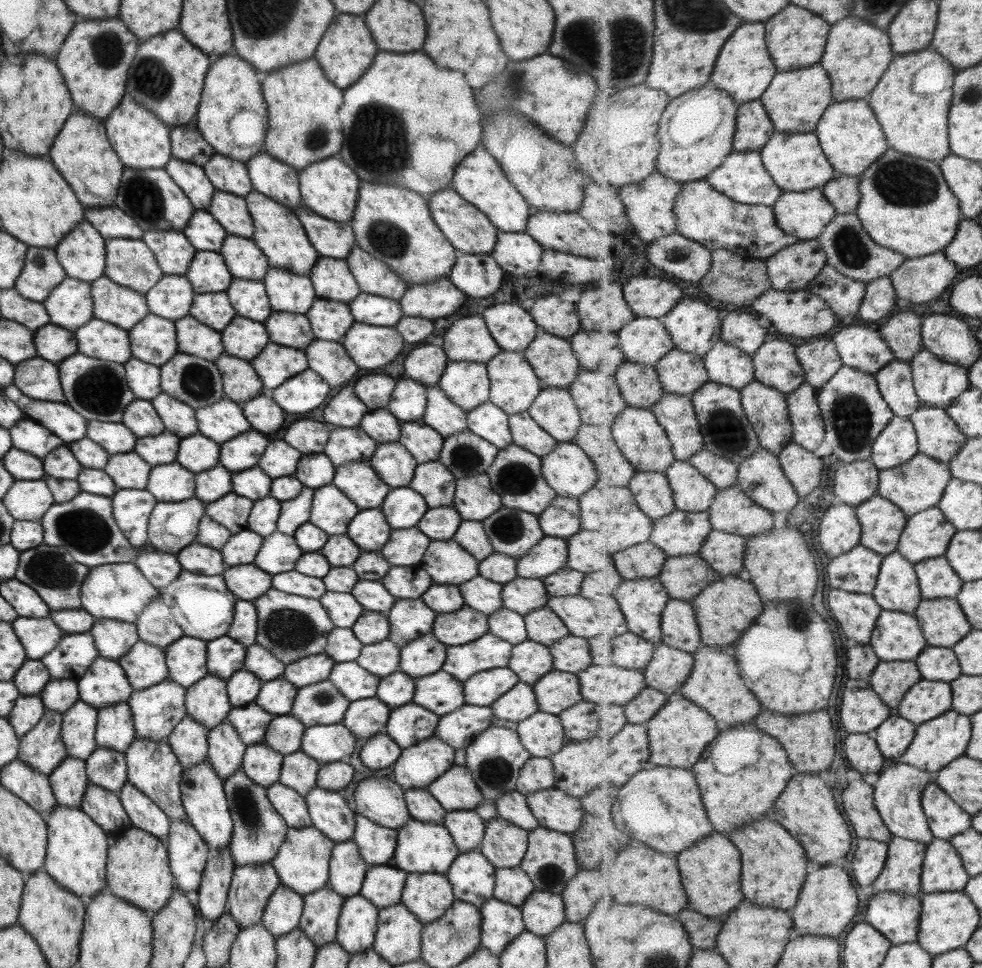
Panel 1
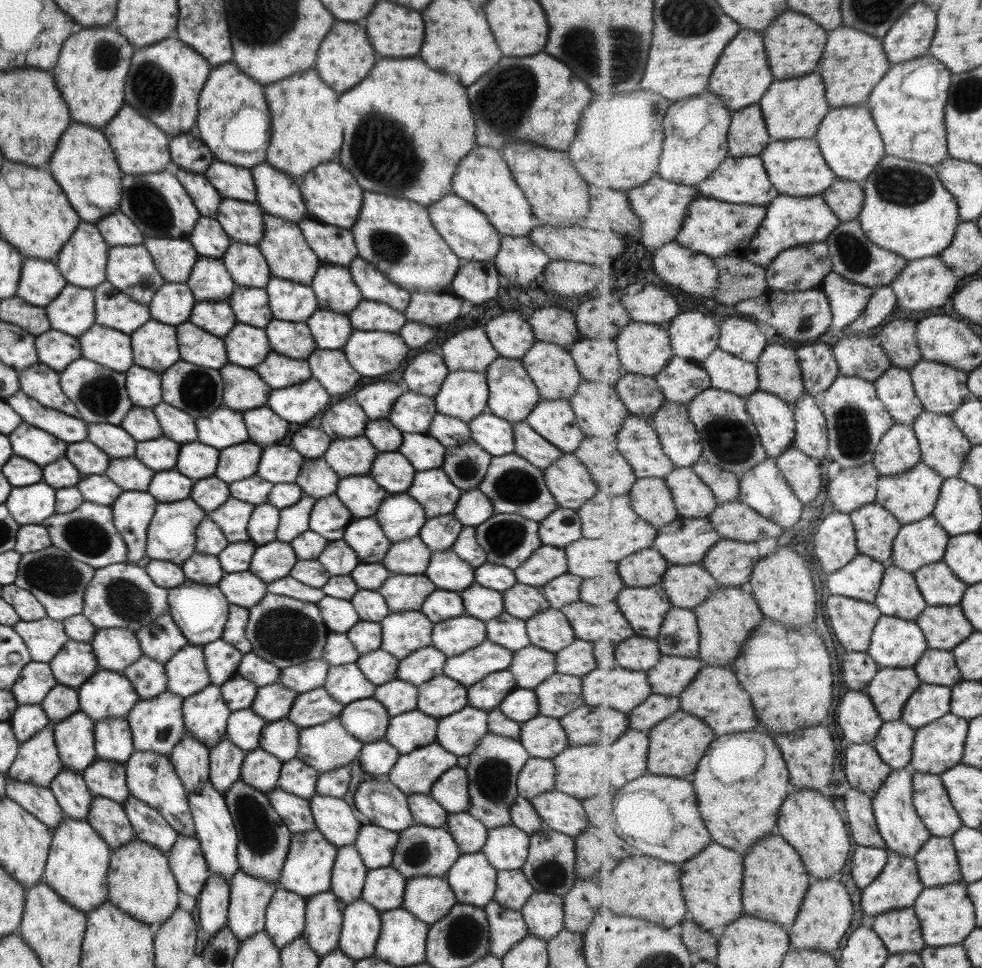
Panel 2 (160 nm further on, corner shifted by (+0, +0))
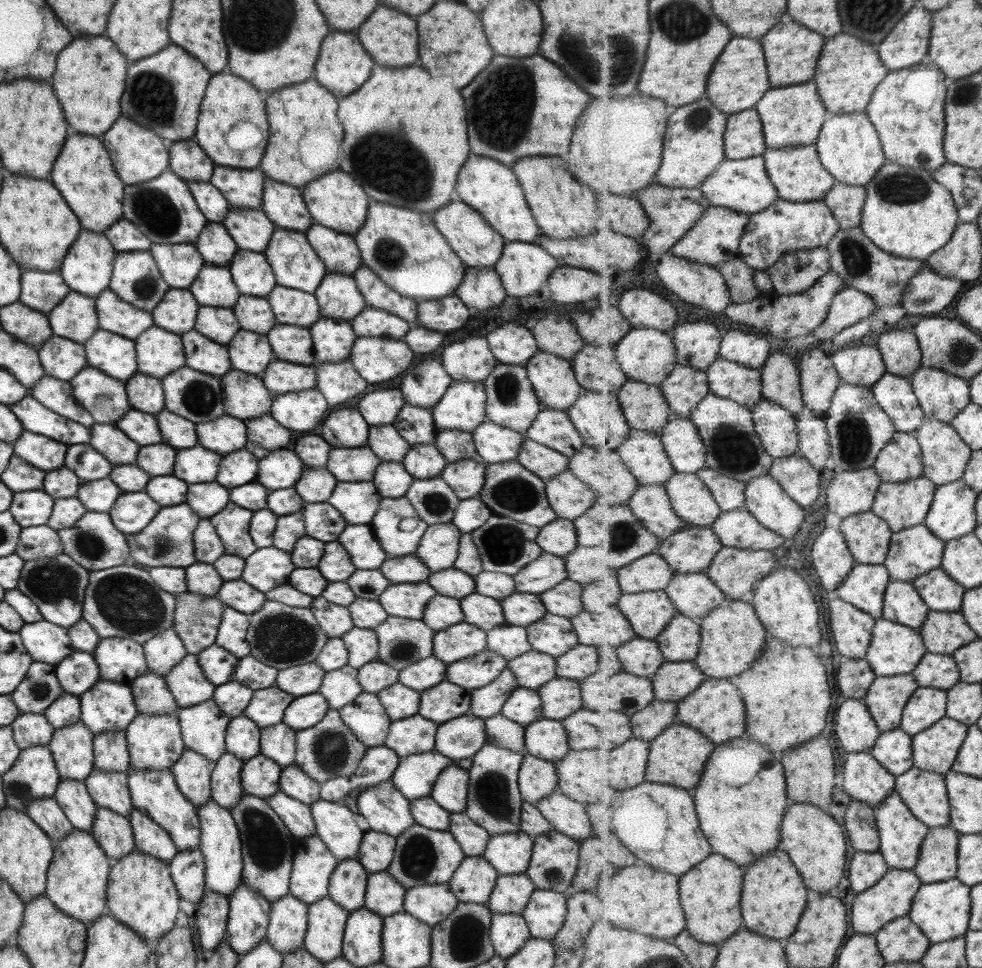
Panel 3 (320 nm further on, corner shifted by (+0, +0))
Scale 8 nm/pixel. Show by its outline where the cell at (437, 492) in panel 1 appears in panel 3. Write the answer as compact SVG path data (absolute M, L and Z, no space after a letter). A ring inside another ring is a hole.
M439 476L427 480L413 479L404 497L428 526L451 523L460 501Z

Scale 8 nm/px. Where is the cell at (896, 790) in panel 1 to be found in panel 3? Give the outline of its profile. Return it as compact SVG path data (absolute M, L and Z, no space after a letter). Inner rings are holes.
M894 790L881 804L874 806L877 814L878 829L881 836L880 852L886 857L890 868L914 870L922 852L921 845L930 827L911 812L903 797Z

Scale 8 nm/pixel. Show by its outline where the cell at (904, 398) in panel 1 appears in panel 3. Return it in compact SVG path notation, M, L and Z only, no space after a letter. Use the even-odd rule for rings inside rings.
M888 372L871 389L899 432L915 434L927 418L911 379Z

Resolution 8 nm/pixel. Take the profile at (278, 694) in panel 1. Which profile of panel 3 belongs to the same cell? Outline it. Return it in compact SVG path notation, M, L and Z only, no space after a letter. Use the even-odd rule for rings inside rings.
M275 686L255 690L243 715L260 729L273 726L282 722L283 711L293 699L293 696Z

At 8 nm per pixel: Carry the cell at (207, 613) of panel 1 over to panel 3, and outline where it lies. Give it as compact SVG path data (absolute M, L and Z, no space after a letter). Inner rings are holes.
M183 592L175 598L171 627L183 643L186 654L198 655L204 648L214 643L217 627L221 622L221 610L223 605L217 598L207 598L190 592Z

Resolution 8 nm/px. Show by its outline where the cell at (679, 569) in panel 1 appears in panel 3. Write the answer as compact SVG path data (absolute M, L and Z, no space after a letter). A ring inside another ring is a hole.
M705 572L677 573L665 591L678 613L697 621L705 620L727 601L726 594Z

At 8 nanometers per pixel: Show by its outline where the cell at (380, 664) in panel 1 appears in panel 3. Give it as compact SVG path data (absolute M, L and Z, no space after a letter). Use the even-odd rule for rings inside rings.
M378 660L368 662L357 669L357 683L361 691L375 695L391 687L398 680L398 671Z

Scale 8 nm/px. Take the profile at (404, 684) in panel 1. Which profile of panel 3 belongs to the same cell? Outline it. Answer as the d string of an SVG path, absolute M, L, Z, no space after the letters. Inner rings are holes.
M393 684L375 695L377 695L391 721L401 720L417 714L420 693L403 687L401 684Z

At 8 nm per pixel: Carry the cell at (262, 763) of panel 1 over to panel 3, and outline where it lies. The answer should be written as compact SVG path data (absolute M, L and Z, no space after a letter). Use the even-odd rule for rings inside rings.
M258 754L242 764L240 785L244 792L265 799L279 791L281 768L272 760Z

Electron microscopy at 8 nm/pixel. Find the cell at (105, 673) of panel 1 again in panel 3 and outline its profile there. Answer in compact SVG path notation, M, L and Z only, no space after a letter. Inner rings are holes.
M99 680L78 696L80 721L91 734L125 730L138 713L129 686Z

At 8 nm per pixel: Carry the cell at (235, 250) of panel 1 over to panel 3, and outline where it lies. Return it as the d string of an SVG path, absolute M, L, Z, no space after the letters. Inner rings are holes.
M237 249L226 269L240 295L266 298L276 285L273 271L263 253Z

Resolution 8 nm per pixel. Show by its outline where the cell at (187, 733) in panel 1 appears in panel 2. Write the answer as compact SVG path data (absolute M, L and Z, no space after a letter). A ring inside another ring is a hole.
M186 733L182 739L173 747L168 755L168 759L173 765L177 778L181 781L186 792L199 791L204 782L208 782L209 770L209 751L198 740L195 740L190 734Z

